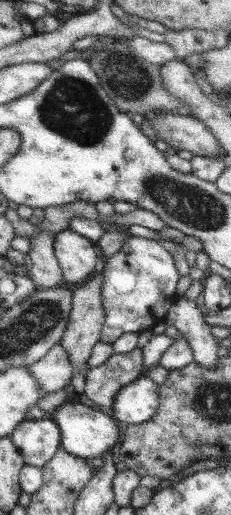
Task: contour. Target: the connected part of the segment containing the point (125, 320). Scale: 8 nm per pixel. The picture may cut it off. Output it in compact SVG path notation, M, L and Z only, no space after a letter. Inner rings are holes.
M131 234L125 245L116 254L106 259L103 272L104 319L100 342L115 343L127 333L139 334L165 322L170 308L178 295L176 286L180 280L178 266L172 256L153 239L140 238Z

